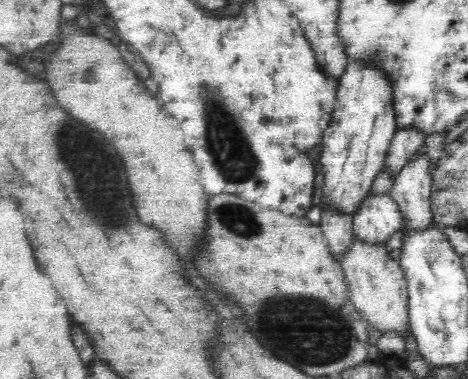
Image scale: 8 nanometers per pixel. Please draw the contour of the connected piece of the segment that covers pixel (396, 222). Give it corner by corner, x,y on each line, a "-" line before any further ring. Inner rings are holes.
388,193
366,196
353,216
353,233
364,243
382,244
400,231
402,218
399,206

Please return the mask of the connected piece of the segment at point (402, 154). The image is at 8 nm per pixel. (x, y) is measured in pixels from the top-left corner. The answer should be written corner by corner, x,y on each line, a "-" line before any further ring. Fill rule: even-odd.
413,127
395,130
391,144
387,150
387,157
385,158
386,170
392,176
395,177
402,170
408,158
412,154
415,154
418,148
424,144
424,136
426,134

